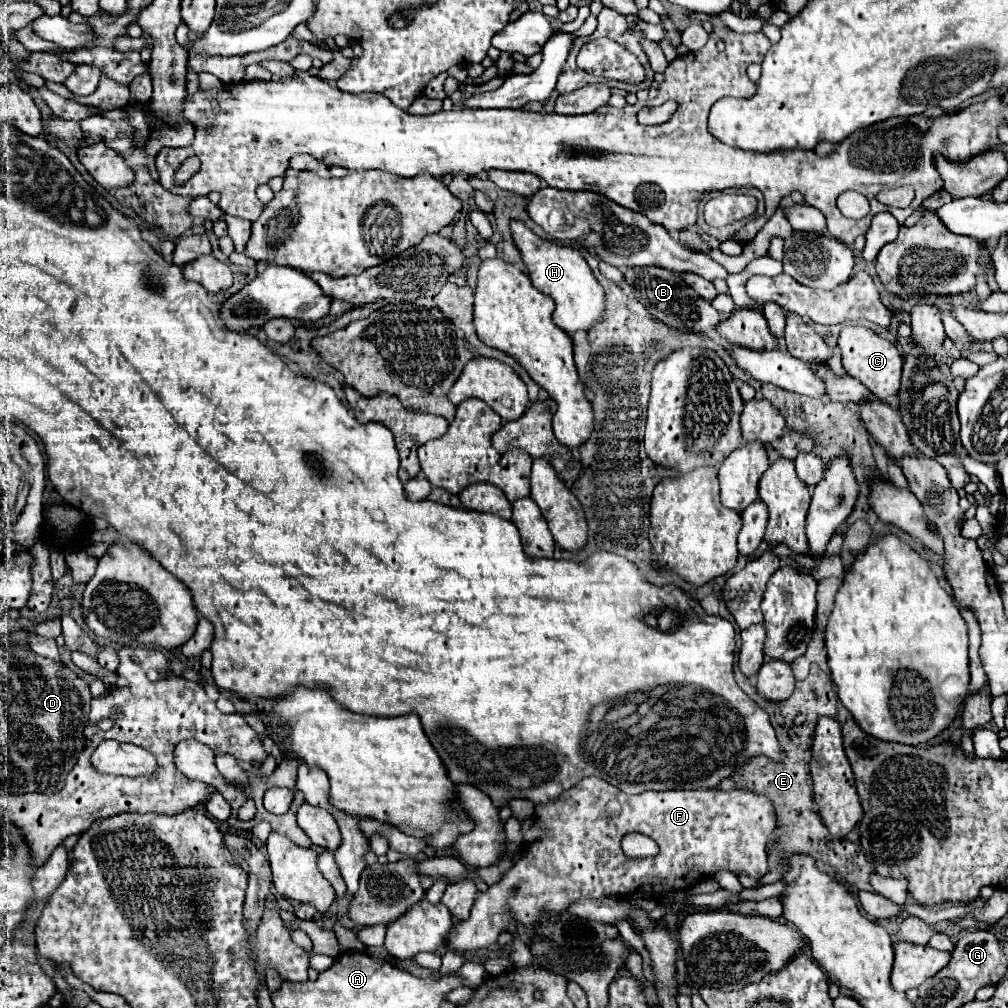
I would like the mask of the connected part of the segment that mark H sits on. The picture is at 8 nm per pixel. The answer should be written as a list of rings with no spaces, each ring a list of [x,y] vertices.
[[[512,220],[510,230],[514,244],[520,250],[522,260],[530,272],[528,276],[532,284],[556,302],[554,324],[558,324],[570,338],[578,330],[588,330],[590,326],[594,326],[604,314],[604,290],[592,276],[592,270],[586,264],[584,256],[574,246],[558,244],[554,240],[544,240],[536,236],[530,228],[524,226],[524,222]]]

